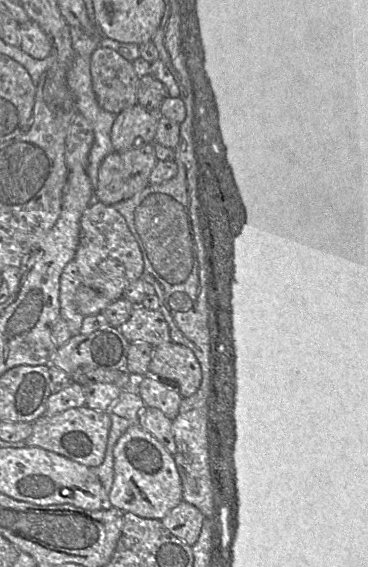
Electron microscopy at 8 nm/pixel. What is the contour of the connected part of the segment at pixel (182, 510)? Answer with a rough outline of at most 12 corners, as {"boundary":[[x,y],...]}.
{"boundary":[[182,501],[160,521],[192,547],[204,519]]}

